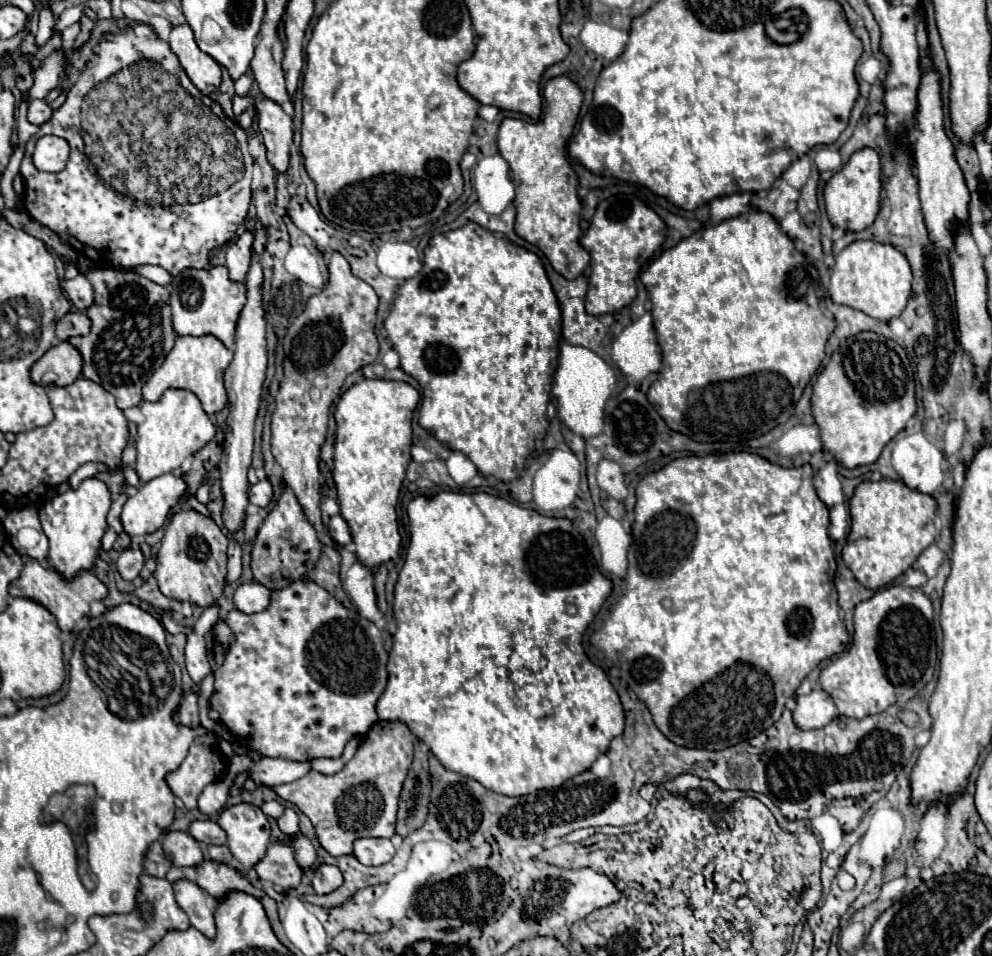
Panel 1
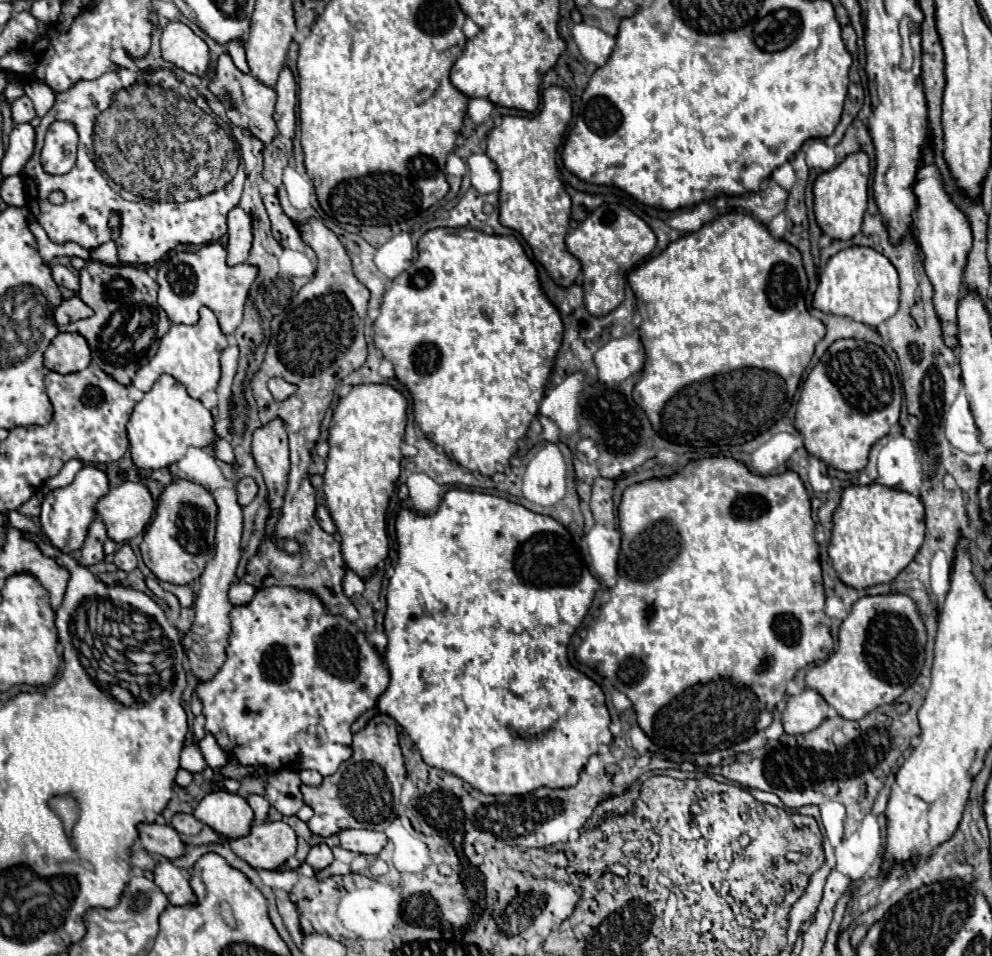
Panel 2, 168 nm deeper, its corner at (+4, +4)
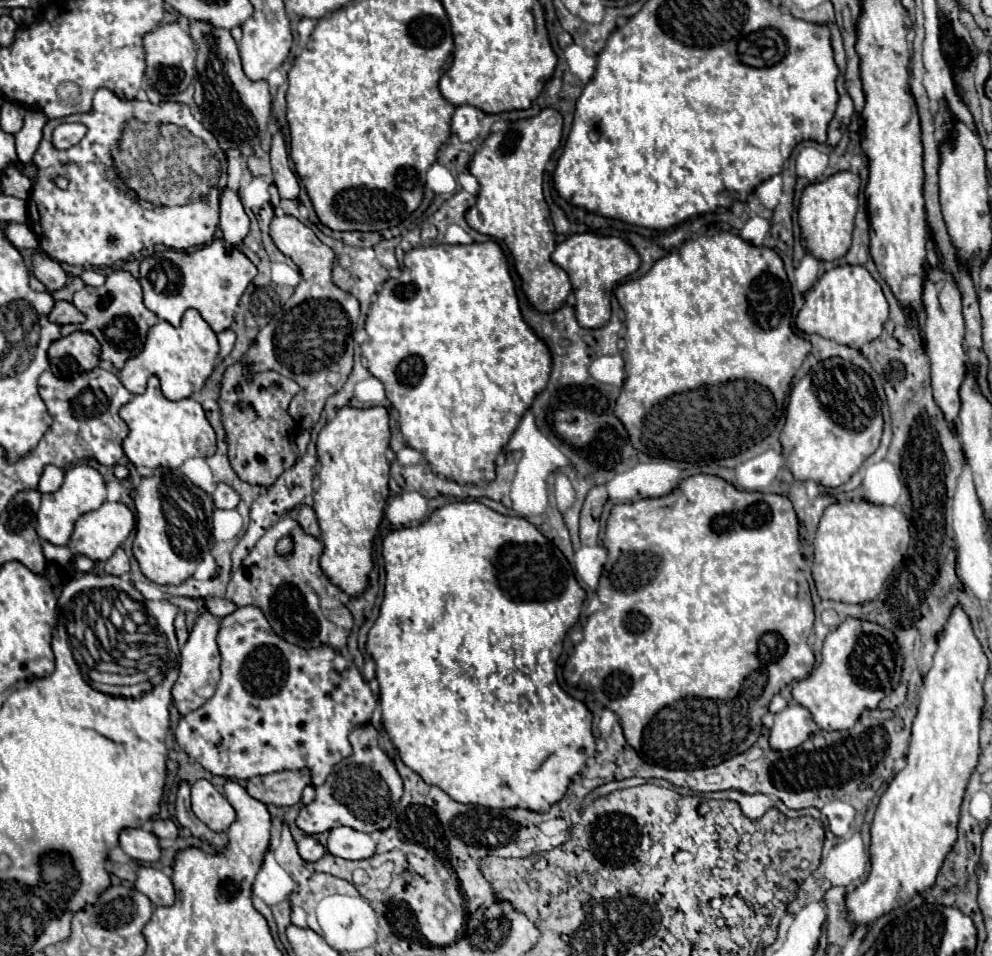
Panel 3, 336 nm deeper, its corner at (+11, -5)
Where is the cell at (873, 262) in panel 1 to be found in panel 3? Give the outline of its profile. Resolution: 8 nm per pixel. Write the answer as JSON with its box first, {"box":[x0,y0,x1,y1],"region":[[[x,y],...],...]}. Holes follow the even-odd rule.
{"box":[796,266,888,350],"region":[[[836,266],[804,294],[804,306],[796,316],[796,328],[860,350],[866,342],[882,334],[886,320],[888,302],[870,272],[862,266]]]}

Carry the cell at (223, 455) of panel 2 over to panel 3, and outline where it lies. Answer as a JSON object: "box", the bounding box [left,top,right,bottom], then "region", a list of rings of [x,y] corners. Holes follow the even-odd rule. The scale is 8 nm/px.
{"box":[120,376,216,468],"region":[[[156,376],[148,380],[148,388],[144,394],[136,394],[128,404],[120,408],[120,418],[130,426],[130,434],[124,440],[124,454],[130,458],[134,466],[146,468],[178,468],[184,460],[194,456],[212,456],[216,452],[216,436],[206,416],[202,414],[202,406],[192,398],[184,400],[168,400]]]}

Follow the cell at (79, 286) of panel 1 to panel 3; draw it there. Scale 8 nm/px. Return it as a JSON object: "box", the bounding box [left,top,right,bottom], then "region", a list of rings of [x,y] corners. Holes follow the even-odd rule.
{"box":[32,250,68,292],"region":[[[36,250],[32,254],[32,264],[34,264],[34,276],[48,288],[48,292],[54,292],[66,286],[68,276],[58,260],[52,260],[42,250]]]}

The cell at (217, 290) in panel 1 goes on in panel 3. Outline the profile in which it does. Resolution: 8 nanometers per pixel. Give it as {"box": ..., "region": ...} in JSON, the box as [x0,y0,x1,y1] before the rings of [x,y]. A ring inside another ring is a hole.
{"box":[138,238,256,332],"region":[[[214,238],[208,246],[198,248],[194,252],[178,252],[170,248],[146,256],[140,262],[138,280],[144,290],[144,304],[160,320],[170,322],[172,326],[180,326],[182,314],[188,308],[196,308],[202,318],[210,324],[210,328],[214,332],[220,332],[230,328],[240,296],[256,274],[256,266],[242,254],[240,248],[232,248],[228,252],[224,240]]]}

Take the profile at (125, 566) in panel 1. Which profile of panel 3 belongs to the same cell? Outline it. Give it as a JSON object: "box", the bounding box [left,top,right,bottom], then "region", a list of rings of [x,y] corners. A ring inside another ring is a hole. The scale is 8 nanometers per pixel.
{"box":[104,548,130,576],"region":[[[118,548],[108,560],[106,560],[106,566],[104,566],[106,574],[114,574],[114,576],[124,576],[128,570],[130,570],[130,562],[128,562],[128,556],[122,548]]]}

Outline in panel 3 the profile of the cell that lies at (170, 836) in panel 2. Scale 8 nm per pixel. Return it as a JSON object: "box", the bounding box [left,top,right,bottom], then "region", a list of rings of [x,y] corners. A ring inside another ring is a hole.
{"box":[120,828,160,862],"region":[[[126,828],[120,832],[120,848],[138,862],[156,862],[160,858],[158,838],[142,828]]]}

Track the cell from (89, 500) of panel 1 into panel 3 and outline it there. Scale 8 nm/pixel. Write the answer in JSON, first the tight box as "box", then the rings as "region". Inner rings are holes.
{"box":[36,464,106,546],"region":[[[78,464],[78,466],[68,468],[64,472],[64,484],[52,494],[42,494],[42,506],[38,512],[38,528],[36,528],[38,536],[52,544],[66,546],[72,536],[74,522],[82,514],[100,508],[104,502],[106,502],[106,484],[104,484],[102,474],[96,468],[88,464]]]}

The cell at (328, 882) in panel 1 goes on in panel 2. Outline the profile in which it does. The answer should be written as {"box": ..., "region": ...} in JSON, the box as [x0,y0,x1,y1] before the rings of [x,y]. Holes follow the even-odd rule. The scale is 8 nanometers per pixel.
{"box":[307,845,333,873],"region":[[[315,845],[315,847],[311,847],[311,851],[307,855],[307,865],[315,873],[321,871],[321,869],[325,869],[325,867],[329,867],[331,863],[333,863],[333,853],[331,853],[331,849],[327,845]]]}

